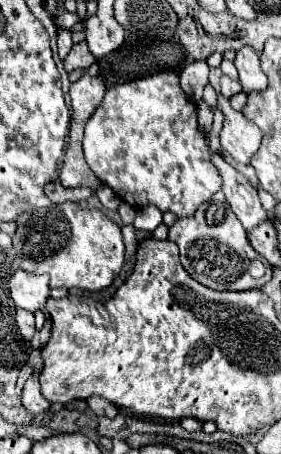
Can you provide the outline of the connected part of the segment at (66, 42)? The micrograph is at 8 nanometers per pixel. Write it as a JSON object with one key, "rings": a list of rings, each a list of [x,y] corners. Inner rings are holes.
{"rings":[[[60,32],[60,36],[58,36],[58,54],[60,54],[60,60],[64,62],[66,60],[66,56],[68,56],[68,52],[70,52],[70,48],[72,48],[72,38],[70,38],[70,34],[66,34],[66,32]]]}

